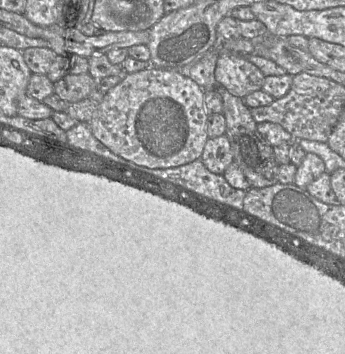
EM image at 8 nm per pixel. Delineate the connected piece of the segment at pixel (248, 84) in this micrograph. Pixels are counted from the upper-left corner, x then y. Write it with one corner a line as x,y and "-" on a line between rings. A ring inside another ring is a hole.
219,49
214,75
218,87
225,88
231,94
242,100
250,93
261,90
265,79
261,70
246,59
245,56

